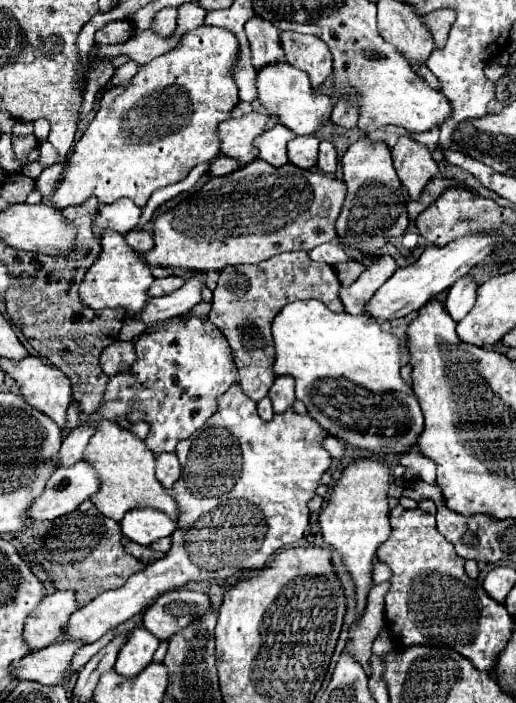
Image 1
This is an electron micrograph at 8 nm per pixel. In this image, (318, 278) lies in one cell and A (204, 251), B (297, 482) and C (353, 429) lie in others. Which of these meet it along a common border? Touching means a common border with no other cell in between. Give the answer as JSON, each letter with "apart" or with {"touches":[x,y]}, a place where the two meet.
{"A":{"touches":[264,259]},"B":{"touches":[244,393]},"C":{"touches":[280,311]}}

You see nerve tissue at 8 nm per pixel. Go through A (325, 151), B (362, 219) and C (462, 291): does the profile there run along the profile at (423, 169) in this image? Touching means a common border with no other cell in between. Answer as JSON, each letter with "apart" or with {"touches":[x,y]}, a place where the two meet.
{"A":"apart","B":{"touches":[396,172]},"C":"apart"}

